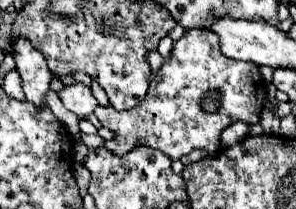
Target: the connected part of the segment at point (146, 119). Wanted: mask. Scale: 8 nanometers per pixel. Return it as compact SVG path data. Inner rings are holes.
M187 29L185 35L175 41L171 57L161 67L163 79L157 83L151 77L151 87L145 99L127 111L115 111L113 107L97 107L95 115L103 127L117 133L105 147L117 155L129 153L137 145L147 145L163 151L173 161L189 155L195 149L203 149L207 155L215 155L219 149L219 135L231 123L259 123L259 115L267 101L267 87L257 65L245 61L231 61L219 53L215 33L207 29ZM207 93L219 95L219 109L207 113L201 101Z

